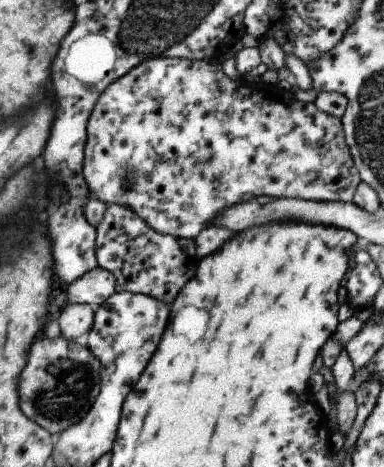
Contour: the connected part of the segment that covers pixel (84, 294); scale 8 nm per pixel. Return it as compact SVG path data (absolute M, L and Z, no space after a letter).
M97 267L67 286L68 304L88 304L96 310L117 292L116 284L110 271Z

